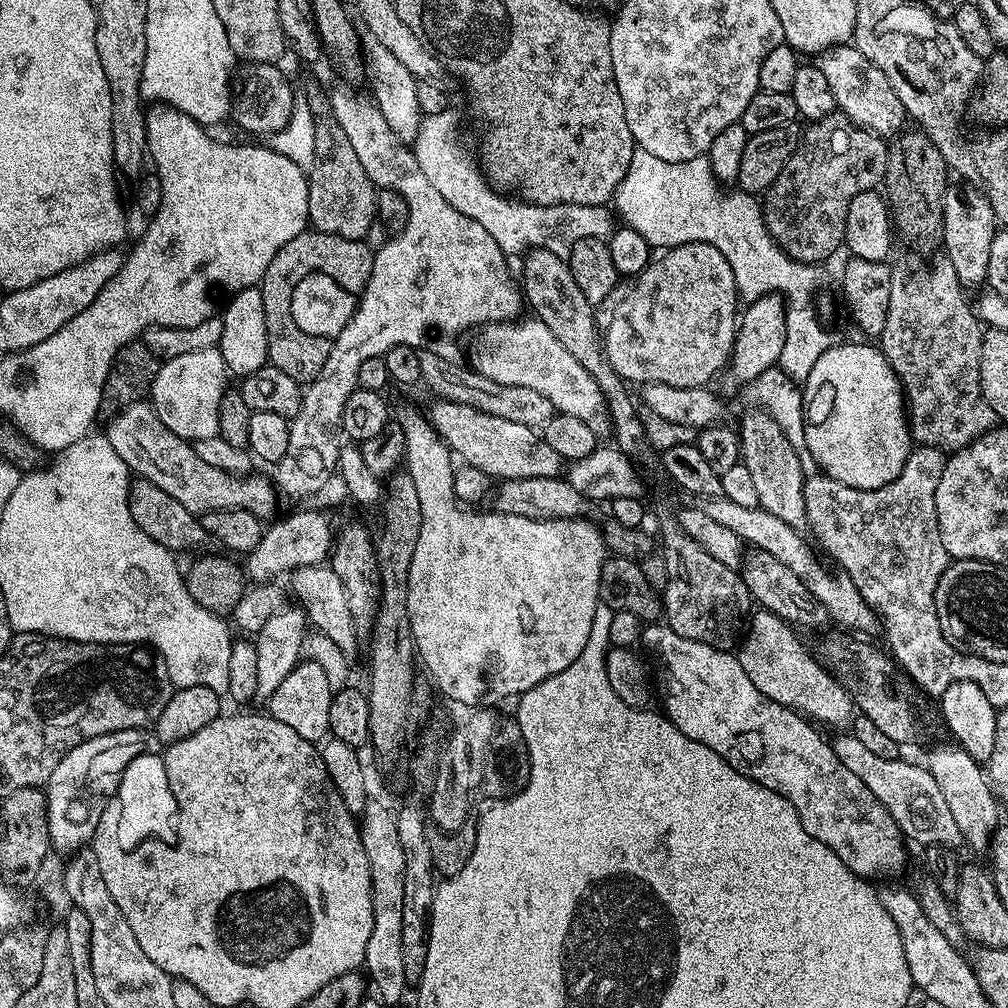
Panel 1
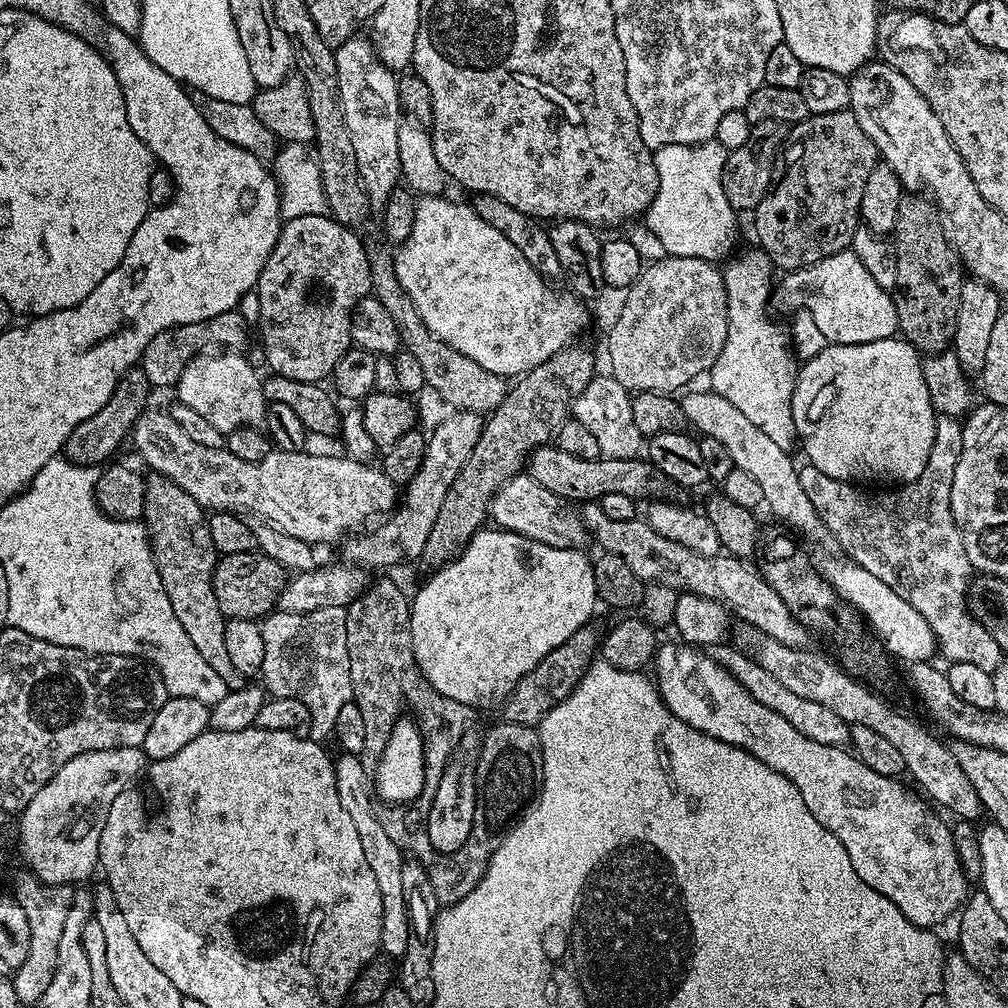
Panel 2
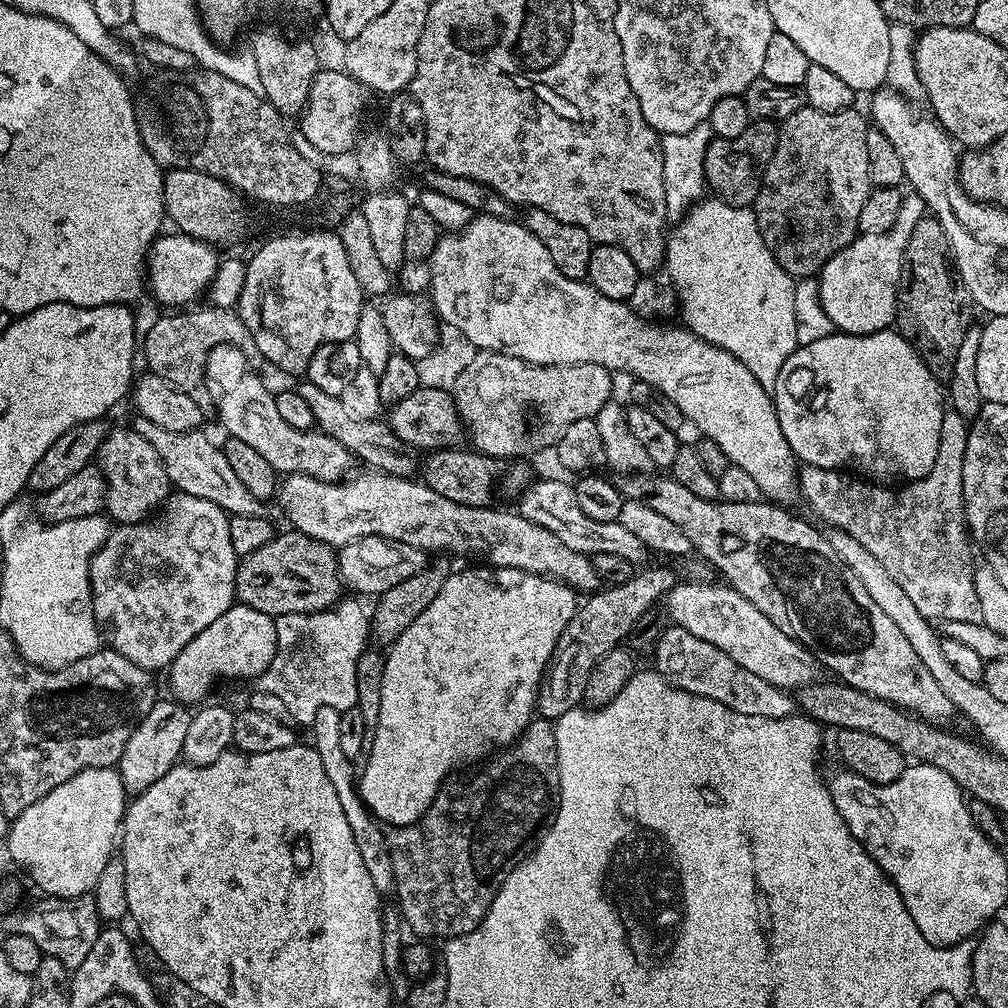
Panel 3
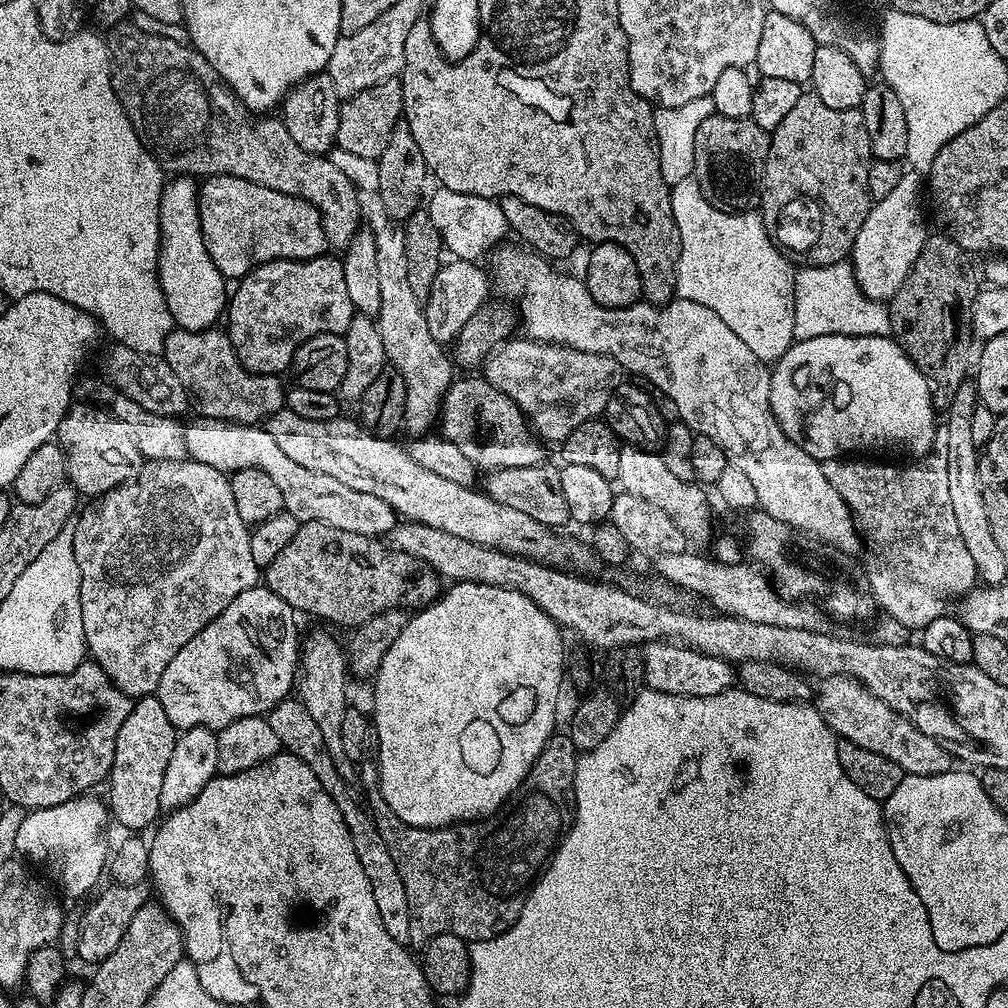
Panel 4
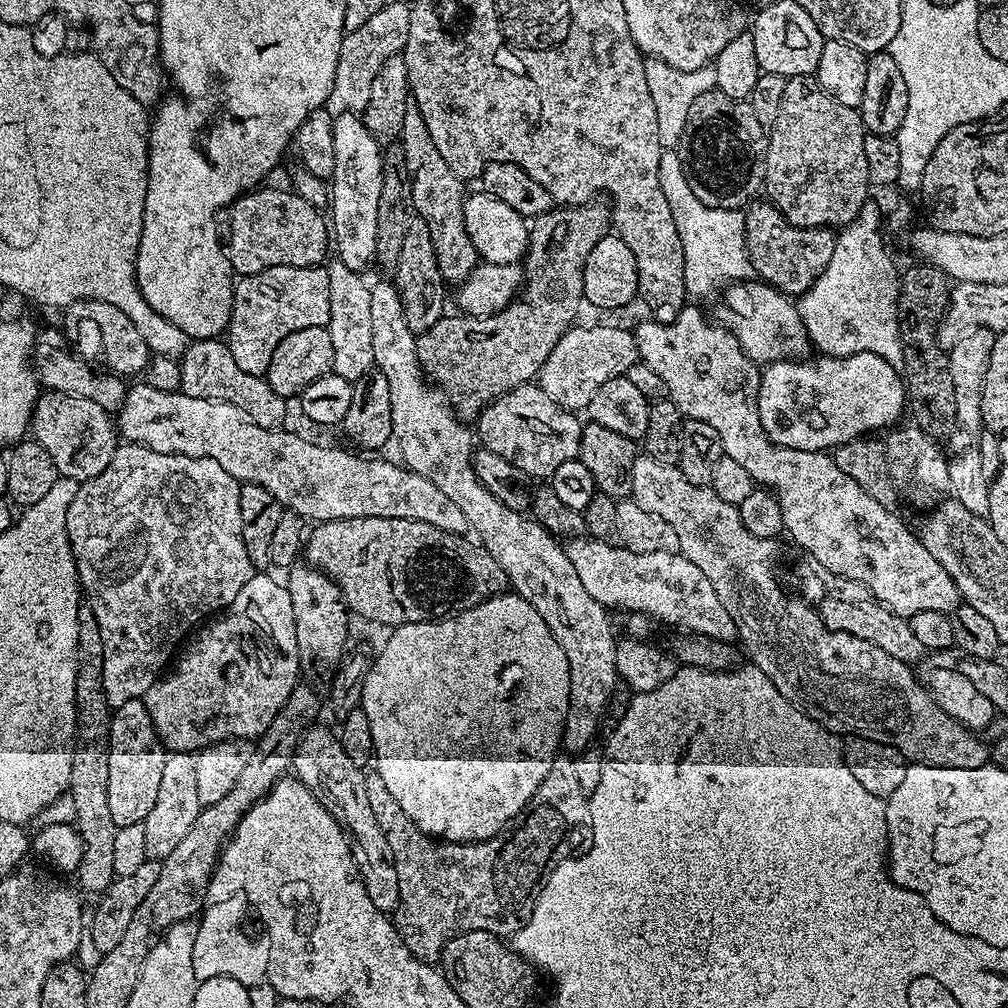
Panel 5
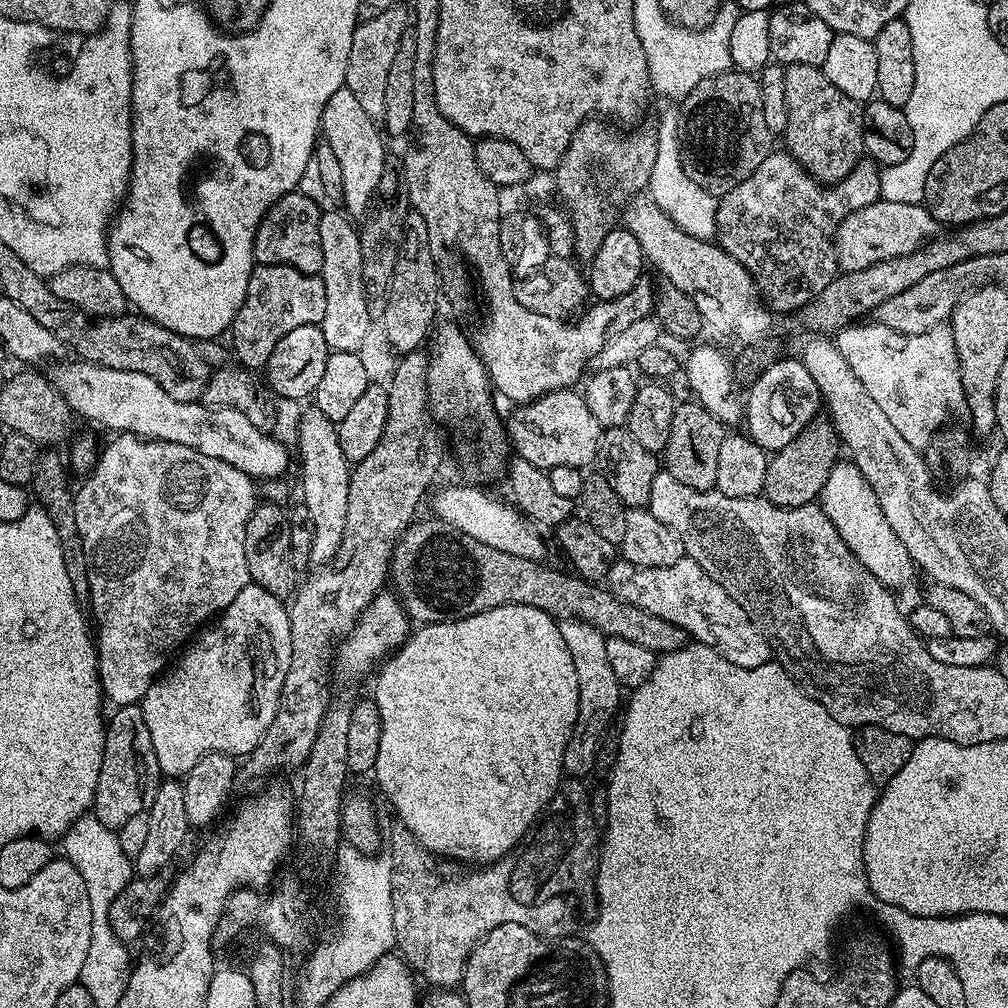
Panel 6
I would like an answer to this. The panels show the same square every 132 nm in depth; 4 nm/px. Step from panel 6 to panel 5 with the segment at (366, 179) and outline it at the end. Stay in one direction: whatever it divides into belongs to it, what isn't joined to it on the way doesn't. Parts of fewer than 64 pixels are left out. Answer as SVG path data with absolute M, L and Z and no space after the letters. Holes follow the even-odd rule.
M341 111L334 119L334 174L330 181L330 236L334 241L335 259L341 260L350 270L364 274L368 267L376 264L376 247L378 246L378 198L382 194L382 145L370 134L363 119L357 113Z

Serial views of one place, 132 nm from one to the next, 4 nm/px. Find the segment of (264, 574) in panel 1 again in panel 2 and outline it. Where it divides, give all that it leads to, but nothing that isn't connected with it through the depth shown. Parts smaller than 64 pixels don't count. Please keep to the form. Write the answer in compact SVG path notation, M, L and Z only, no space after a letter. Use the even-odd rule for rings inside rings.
M424 455L414 478L404 486L406 492L402 494L401 508L393 511L387 524L380 525L374 534L349 535L342 544L343 561L359 566L388 568L400 562L420 559L426 539L437 521L438 511L442 508L442 501L446 498L446 491L455 479L454 476L448 476L448 468L436 468L436 472L432 472L432 468L428 468L428 457Z

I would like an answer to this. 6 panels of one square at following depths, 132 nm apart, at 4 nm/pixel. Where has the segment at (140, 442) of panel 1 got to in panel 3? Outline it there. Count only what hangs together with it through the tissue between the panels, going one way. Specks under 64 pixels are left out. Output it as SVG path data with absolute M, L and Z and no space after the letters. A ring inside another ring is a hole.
M364 470L361 476L355 476L333 482L313 476L285 475L278 488L278 501L292 523L289 525L297 532L333 546L378 535L425 550L445 548L448 552L473 552L484 559L481 561L485 565L548 576L562 581L577 594L592 594L601 587L591 555L570 550L558 535L528 521L519 511L503 512L497 506L462 506L430 490L416 478L385 476L375 470Z

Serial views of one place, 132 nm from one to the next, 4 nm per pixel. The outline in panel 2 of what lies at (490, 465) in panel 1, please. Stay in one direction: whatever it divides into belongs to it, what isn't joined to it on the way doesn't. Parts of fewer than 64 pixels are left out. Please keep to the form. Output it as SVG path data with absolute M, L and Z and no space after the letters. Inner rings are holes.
M555 443L543 444L532 451L526 461L526 472L533 480L546 489L553 491L565 502L596 502L602 494L626 494L633 498L648 496L664 498L669 495L670 481L647 459L635 460L587 460L574 458L566 450L558 450Z

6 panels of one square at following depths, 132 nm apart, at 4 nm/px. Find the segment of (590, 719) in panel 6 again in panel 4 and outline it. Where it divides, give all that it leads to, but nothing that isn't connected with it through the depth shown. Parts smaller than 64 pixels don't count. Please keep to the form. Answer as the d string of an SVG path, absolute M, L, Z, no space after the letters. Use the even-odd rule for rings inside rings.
M379 229L376 232L374 251L378 265L378 283L382 304L380 312L374 318L380 329L384 359L391 367L402 374L402 382L406 382L406 410L404 411L404 428L412 431L413 437L425 435L428 428L437 423L440 404L454 379L453 361L444 351L445 345L434 340L427 329L424 317L424 304L410 287L410 270L406 266L406 238L403 231Z

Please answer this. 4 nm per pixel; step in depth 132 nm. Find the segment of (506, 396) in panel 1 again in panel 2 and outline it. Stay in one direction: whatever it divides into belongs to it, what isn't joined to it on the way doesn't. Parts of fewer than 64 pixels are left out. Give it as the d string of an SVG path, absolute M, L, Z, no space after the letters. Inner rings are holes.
M387 247L384 248L372 248L368 253L370 282L372 283L371 295L380 300L382 306L393 318L403 351L414 354L414 359L422 365L422 374L426 377L427 387L433 388L452 407L449 409L490 414L506 398L510 387L509 381L490 370L482 370L478 362L466 358L464 354L458 354L446 342L430 334L418 310L414 310L414 302L410 302L410 298L398 282L398 274L392 265L393 253Z

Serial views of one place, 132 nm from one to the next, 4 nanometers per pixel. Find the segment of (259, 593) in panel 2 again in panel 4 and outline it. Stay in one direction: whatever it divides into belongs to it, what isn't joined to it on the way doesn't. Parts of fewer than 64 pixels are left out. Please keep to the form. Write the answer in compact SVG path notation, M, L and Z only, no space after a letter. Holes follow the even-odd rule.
M309 520L301 523L298 534L294 534L294 538L288 545L284 547L278 554L278 558L274 558L274 562L270 562L270 566L263 569L262 580L269 590L274 594L278 594L278 598L282 598L282 602L286 602L297 613L309 612L312 616L317 616L320 620L329 620L332 624L341 624L345 630L357 628L362 622L366 622L375 616L381 616L384 612L390 611L392 608L401 610L419 610L427 608L433 604L435 600L440 599L442 595L442 577L435 569L427 567L418 557L412 557L408 553L393 550L383 539L375 536L363 536L362 534L350 534L350 530L338 530L329 524L323 524L317 520Z

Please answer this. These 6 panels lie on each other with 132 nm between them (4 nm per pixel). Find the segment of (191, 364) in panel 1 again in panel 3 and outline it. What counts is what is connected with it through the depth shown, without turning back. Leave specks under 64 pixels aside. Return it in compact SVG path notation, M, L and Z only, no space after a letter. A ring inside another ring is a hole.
M217 344L208 355L208 361L204 367L206 388L213 401L220 400L220 424L225 428L225 433L242 442L247 442L253 450L258 450L258 454L262 454L262 458L266 458L266 462L270 462L270 466L274 466L277 474L313 476L319 480L333 482L345 479L353 471L353 469L351 470L352 463L354 463L352 452L342 442L336 441L335 438L322 431L294 430L294 426L288 425L278 415L278 406L273 389L268 389L254 373L244 369L244 367L249 367L249 364L250 362L244 357L240 348L235 348L233 344Z

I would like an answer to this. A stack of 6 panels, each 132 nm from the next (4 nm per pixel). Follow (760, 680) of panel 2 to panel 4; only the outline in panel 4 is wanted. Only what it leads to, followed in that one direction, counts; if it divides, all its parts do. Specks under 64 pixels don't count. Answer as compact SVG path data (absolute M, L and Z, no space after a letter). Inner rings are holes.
M670 640L650 641L643 645L644 682L653 692L665 692L675 696L709 696L722 694L733 687L734 668L722 658L689 648Z

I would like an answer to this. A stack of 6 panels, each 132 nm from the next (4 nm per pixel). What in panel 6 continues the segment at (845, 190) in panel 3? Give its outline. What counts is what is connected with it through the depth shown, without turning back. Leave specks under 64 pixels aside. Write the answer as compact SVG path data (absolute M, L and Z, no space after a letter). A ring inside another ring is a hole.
M789 64L784 68L784 77L786 78L786 130L782 133L782 140L788 143L785 144L787 151L792 153L792 158L803 166L805 172L813 179L824 184L833 184L845 180L854 170L854 166L859 164L865 155L863 107L854 98L846 98L846 94L842 94L842 90L838 90L838 86L834 86L834 82L830 82L830 78L826 78L823 67L815 64Z

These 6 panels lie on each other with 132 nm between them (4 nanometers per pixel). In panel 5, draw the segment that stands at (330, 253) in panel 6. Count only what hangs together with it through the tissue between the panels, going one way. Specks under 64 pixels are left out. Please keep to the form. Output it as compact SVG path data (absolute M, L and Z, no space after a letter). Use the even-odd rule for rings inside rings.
M333 259L327 269L330 278L330 322L327 330L330 342L334 342L332 371L355 382L374 368L374 330L370 330L372 290L361 273L350 270L341 260Z

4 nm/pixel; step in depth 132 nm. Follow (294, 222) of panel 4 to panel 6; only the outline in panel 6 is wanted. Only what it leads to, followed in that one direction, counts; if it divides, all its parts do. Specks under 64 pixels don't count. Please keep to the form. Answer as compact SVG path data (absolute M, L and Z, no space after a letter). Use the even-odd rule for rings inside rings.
M304 190L286 194L264 215L264 221L256 232L254 260L256 264L285 264L294 270L317 275L322 266L322 238L318 238L318 222L321 205L318 206Z

